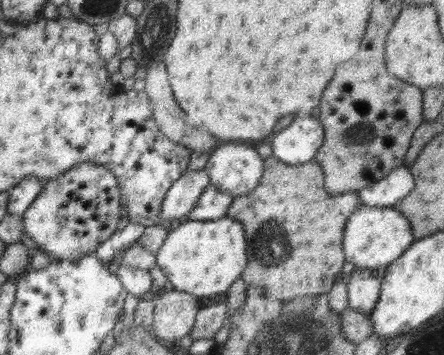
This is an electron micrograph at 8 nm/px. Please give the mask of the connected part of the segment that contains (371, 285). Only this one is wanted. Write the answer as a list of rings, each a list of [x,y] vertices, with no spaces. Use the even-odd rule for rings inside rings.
[[[356,268],[352,279],[347,282],[349,308],[369,314],[378,302],[382,281],[383,279],[377,278],[375,273],[366,274]]]

